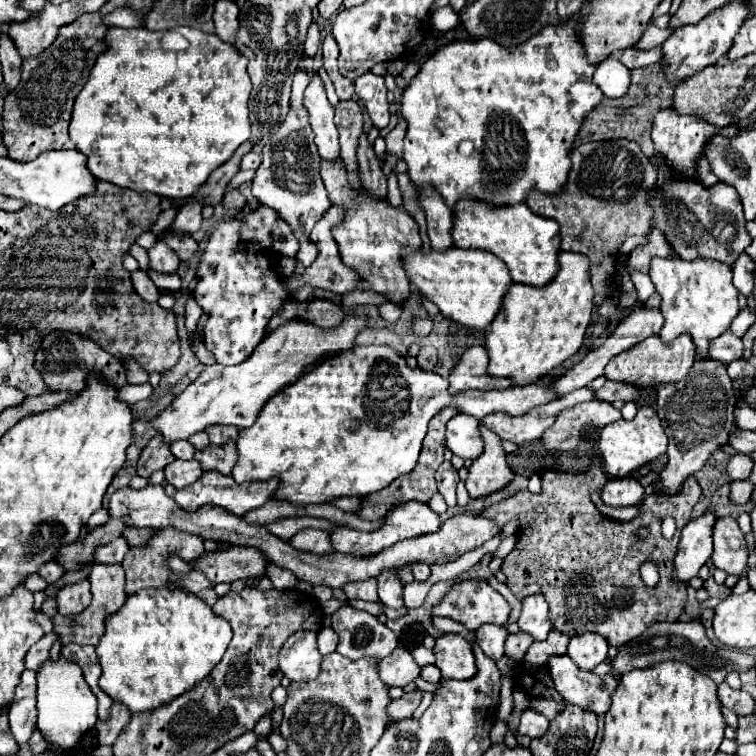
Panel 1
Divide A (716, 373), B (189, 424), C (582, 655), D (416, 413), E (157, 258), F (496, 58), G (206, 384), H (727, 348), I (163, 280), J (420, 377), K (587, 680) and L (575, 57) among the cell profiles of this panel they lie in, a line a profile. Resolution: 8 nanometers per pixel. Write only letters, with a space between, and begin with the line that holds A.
A
B G
C
D J
E
F L
H
I
K

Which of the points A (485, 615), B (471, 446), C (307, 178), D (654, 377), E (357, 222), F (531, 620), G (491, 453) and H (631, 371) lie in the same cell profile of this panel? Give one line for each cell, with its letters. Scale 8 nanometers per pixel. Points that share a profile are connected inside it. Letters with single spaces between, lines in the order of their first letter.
A
B
C
D H
E
F
G

